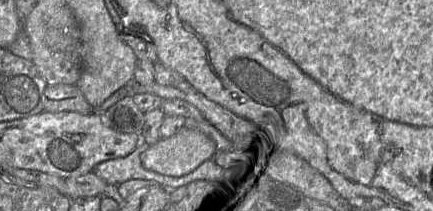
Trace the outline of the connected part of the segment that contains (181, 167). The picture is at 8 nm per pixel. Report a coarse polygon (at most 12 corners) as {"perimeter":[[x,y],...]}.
{"perimeter":[[183,127],[142,153],[150,171],[181,177],[210,160],[216,144]]}

